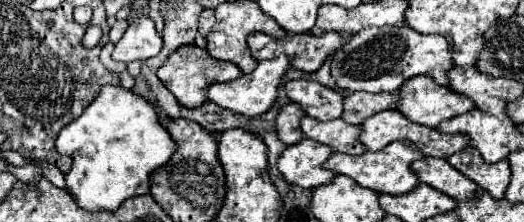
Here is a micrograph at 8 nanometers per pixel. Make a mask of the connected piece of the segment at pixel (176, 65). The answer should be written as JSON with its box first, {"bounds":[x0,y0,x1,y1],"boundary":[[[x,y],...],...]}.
{"bounds":[157,44,241,108],"boundary":[[[185,44],[181,48],[177,48],[167,60],[165,64],[157,70],[159,80],[173,92],[173,96],[177,98],[179,104],[183,104],[185,108],[197,108],[207,100],[207,88],[215,82],[227,82],[227,80],[235,80],[241,76],[241,70],[231,64],[231,62],[221,62],[209,56],[207,50],[195,46],[195,44]]]}

